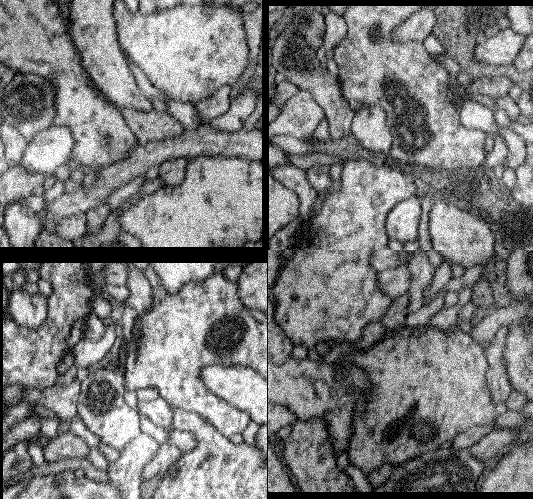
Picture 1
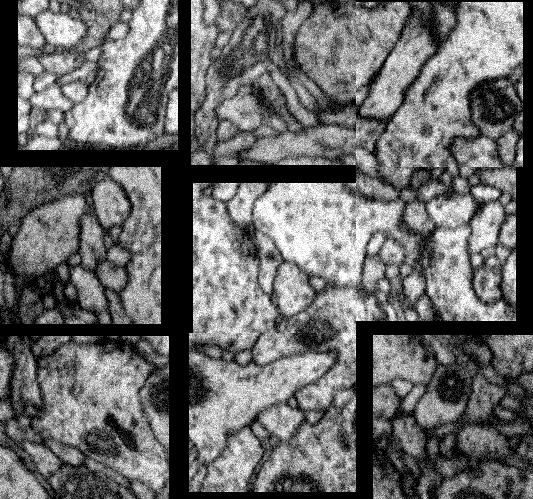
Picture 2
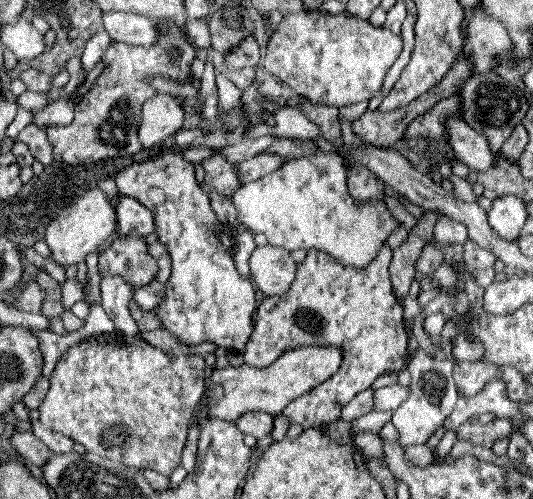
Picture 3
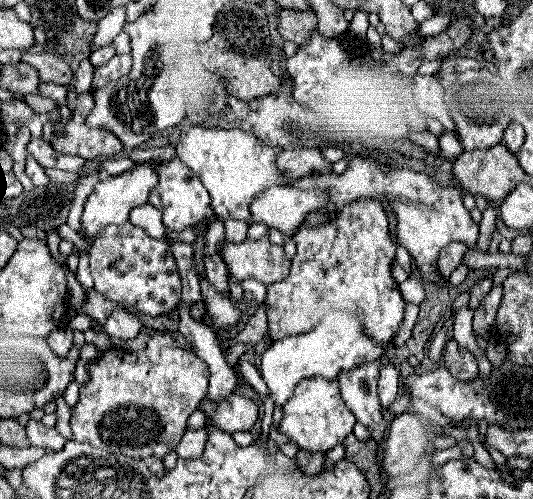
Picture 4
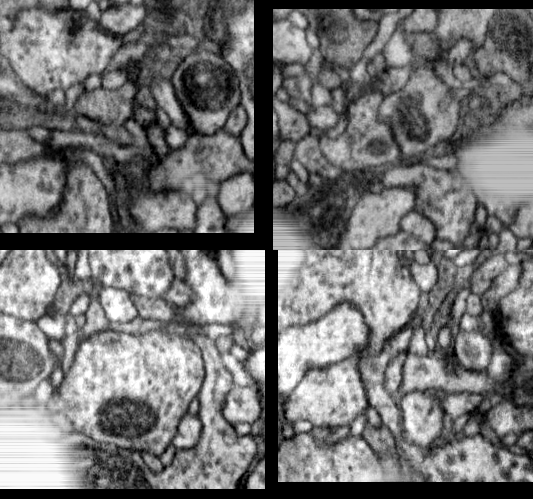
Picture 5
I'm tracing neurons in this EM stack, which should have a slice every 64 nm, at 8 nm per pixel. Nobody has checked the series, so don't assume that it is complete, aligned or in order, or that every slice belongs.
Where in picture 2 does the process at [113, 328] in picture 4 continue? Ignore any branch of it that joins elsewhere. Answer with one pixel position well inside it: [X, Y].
[92, 235]

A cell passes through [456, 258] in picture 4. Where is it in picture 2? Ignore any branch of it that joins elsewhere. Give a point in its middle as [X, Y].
[391, 254]

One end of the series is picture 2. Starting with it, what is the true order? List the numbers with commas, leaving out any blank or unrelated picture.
2, 1, 3, 5, 4

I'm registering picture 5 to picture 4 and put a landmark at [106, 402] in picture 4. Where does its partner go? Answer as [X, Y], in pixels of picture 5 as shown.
[104, 391]

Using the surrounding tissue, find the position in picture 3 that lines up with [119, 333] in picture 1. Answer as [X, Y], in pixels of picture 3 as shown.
[415, 320]

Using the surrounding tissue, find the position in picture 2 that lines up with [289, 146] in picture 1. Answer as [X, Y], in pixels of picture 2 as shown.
[258, 138]

